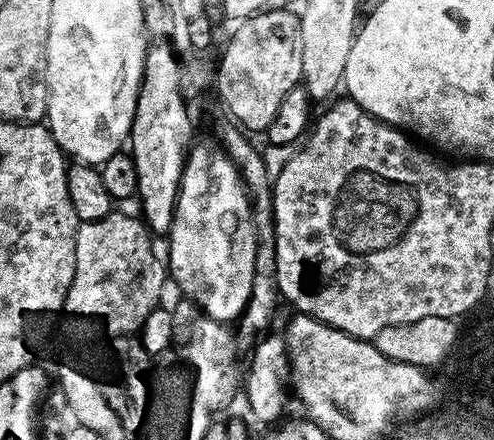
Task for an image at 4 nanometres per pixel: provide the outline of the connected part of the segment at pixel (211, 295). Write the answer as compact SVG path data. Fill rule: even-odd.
M196 141L187 152L187 163L179 185L179 198L175 201L175 217L171 221L175 247L168 252L166 261L169 263L170 281L179 285L179 290L183 293L180 295L184 299L200 306L209 316L213 316L213 320L231 324L242 316L243 309L249 304L258 240L252 201L243 178L226 152L214 141L211 142Z

